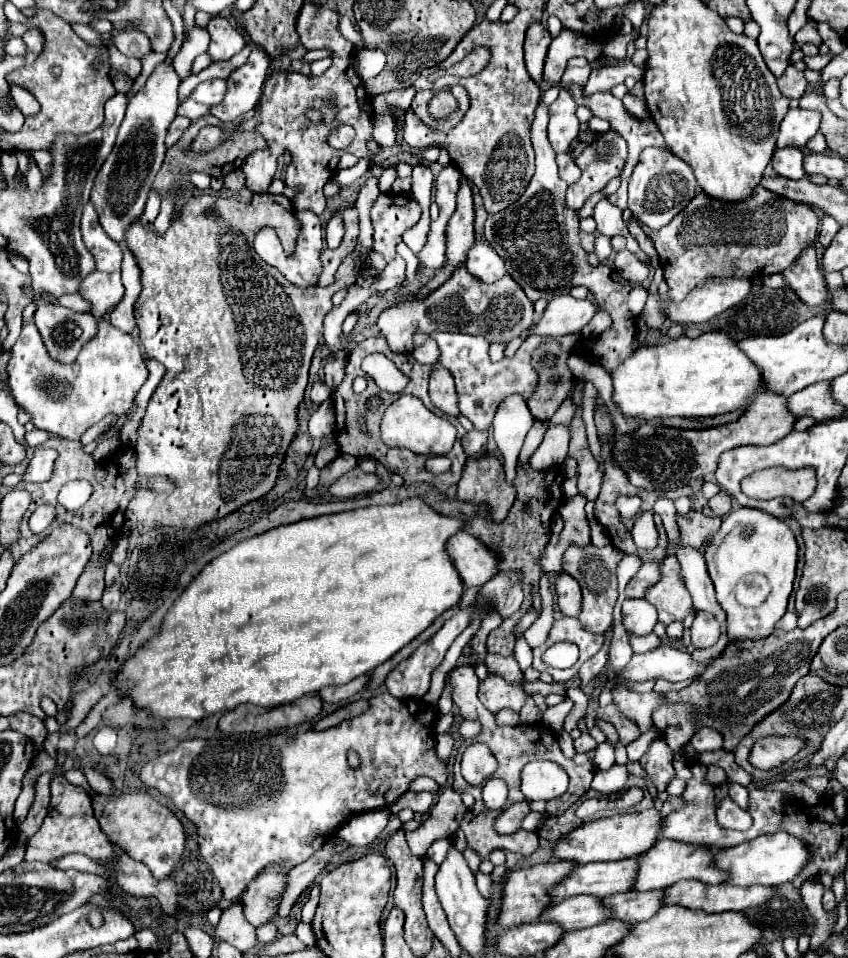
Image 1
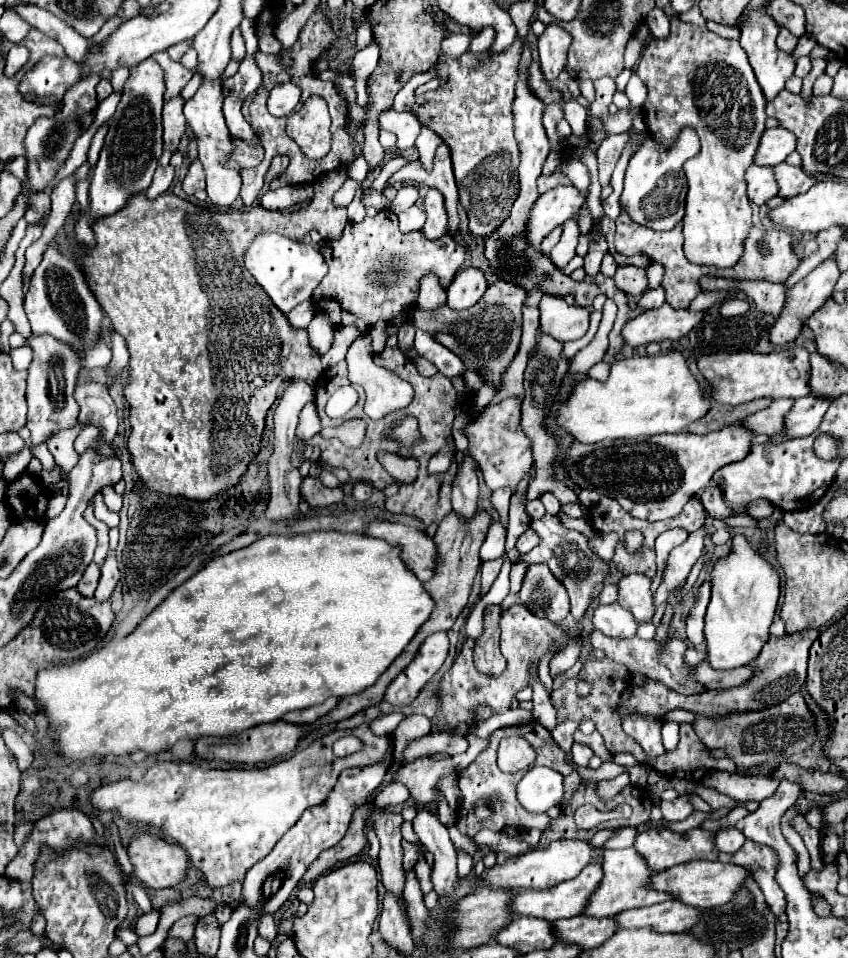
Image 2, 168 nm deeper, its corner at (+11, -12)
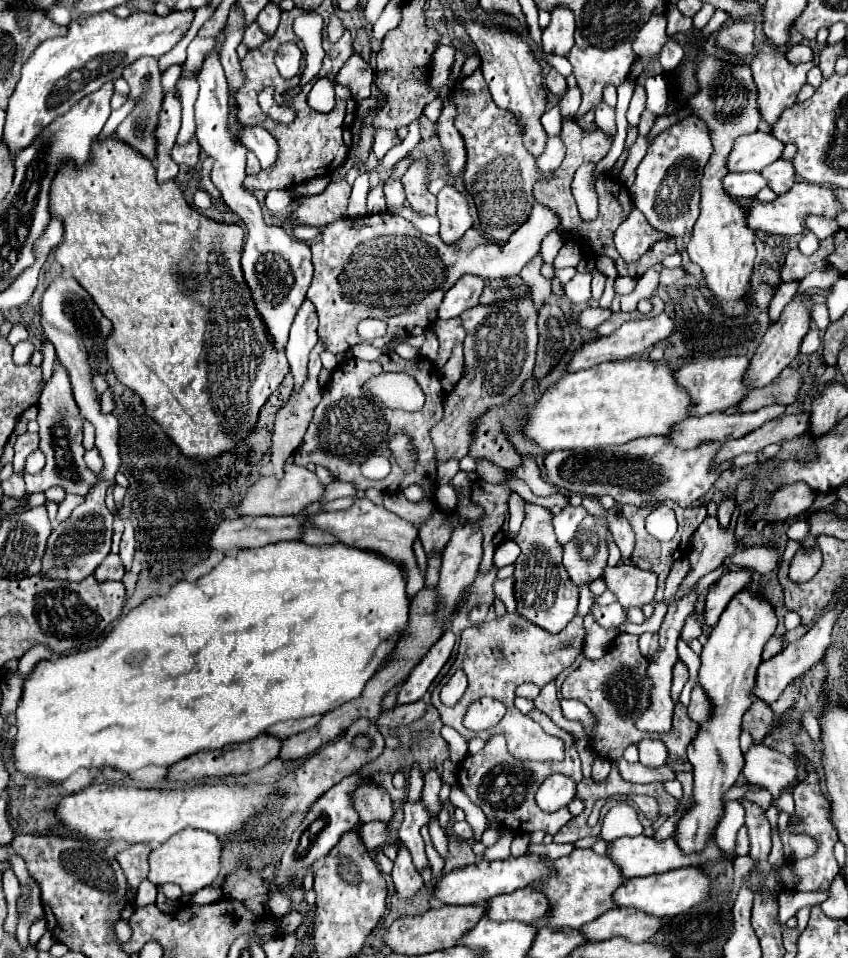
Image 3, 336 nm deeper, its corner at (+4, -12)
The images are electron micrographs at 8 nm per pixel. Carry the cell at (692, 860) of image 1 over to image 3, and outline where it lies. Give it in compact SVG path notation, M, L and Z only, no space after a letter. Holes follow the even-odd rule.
M575 848L569 856L549 860L547 866L551 874L547 878L541 878L539 882L531 882L531 888L543 892L551 902L549 906L551 914L541 918L539 922L533 922L537 930L543 926L553 928L553 930L581 928L583 924L599 918L603 912L615 908L611 894L617 890L617 886L623 880L621 880L619 868L607 856L595 854L591 848L583 848L583 850Z

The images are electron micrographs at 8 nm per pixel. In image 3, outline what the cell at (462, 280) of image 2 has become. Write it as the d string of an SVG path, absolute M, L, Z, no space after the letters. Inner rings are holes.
M463 276L459 278L459 282L447 290L447 294L443 296L443 302L437 310L437 318L439 320L451 320L461 316L465 310L473 308L479 304L479 296L483 292L485 282L477 276Z

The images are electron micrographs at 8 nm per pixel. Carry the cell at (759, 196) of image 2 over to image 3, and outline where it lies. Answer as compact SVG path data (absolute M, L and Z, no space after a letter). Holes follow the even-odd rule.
M731 172L723 178L723 186L727 190L727 194L731 198L755 198L757 192L767 186L765 178L757 172L757 174L751 174L751 172Z

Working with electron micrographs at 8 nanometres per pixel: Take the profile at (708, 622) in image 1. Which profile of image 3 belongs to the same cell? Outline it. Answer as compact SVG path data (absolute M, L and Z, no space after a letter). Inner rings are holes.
M745 568L733 570L733 572L725 572L707 592L707 600L705 600L705 624L707 626L715 626L721 612L725 610L727 602L739 594L739 590L747 590L751 588L751 580L753 574Z

